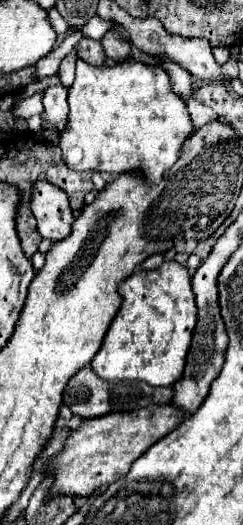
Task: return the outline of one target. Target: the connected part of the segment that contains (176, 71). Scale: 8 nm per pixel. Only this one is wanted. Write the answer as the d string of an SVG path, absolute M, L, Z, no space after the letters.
M161 58L161 60L163 60L163 68L165 68L167 74L171 76L171 86L175 88L175 92L177 92L183 100L187 100L187 98L191 96L191 92L193 92L193 86L191 86L193 78L191 78L191 74L189 74L187 70L183 70L179 64L175 64L175 62L167 60L167 58Z

